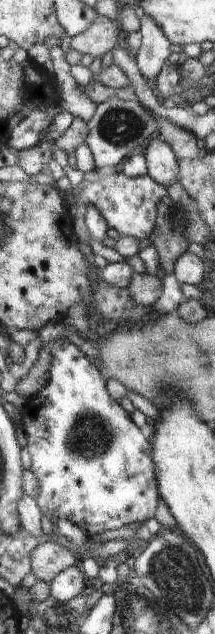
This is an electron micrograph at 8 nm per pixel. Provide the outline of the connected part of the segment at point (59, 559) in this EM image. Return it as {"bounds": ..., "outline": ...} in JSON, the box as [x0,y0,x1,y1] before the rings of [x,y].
{"bounds":[31,541,78,584],"outline":[[[53,541],[39,543],[39,546],[31,554],[32,573],[39,581],[47,584],[57,574],[78,562],[78,559],[68,549]]]}

